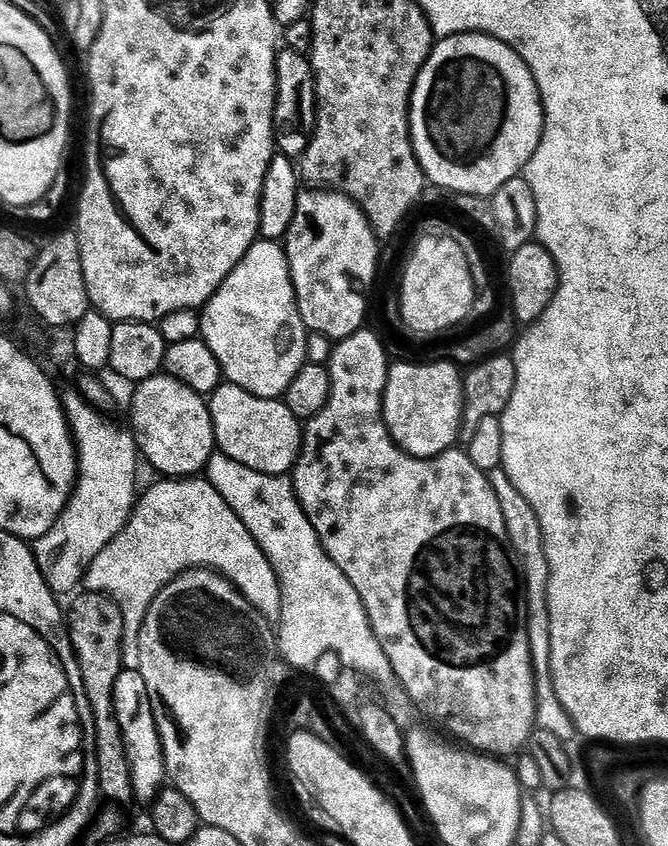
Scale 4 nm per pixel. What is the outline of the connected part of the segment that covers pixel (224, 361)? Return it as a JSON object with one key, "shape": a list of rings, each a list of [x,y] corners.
{"shape":[[[265,238],[257,239],[257,241],[252,244],[250,250],[243,259],[240,260],[238,266],[224,279],[222,286],[216,291],[216,294],[205,304],[201,311],[200,336],[201,339],[205,340],[207,345],[210,346],[210,350],[215,354],[215,357],[218,358],[223,377],[229,383],[241,386],[247,393],[254,394],[255,397],[277,400],[285,397],[297,374],[301,372],[301,368],[307,363],[306,354],[309,330],[305,326],[301,312],[297,308],[296,291],[293,288],[292,275],[289,270],[287,249],[281,243],[279,245],[272,240],[264,239]]]}

